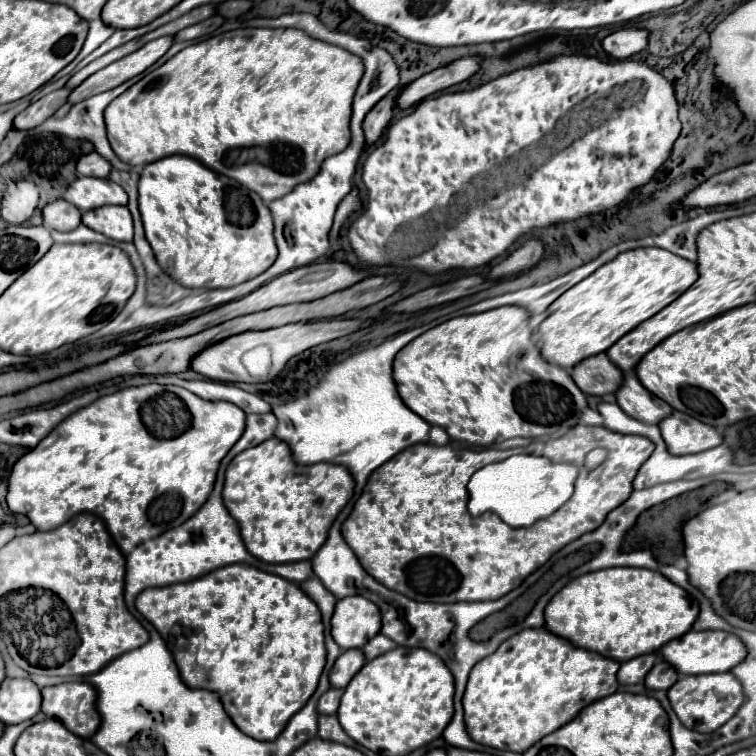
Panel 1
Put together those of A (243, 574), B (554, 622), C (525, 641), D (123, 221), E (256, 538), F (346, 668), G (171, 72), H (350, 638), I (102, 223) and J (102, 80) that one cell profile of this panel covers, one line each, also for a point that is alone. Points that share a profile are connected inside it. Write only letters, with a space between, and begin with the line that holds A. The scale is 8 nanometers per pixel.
A
B
C
D I
E
F
G
H
J

